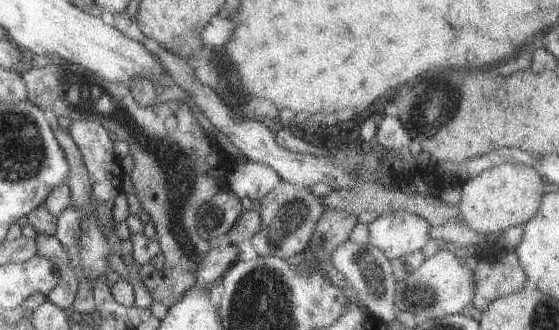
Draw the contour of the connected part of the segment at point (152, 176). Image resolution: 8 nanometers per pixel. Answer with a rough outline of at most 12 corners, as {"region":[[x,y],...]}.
{"region":[[74,63],[32,66],[27,100],[129,144],[170,308],[198,284],[198,208],[236,164],[196,109],[143,107]]}

